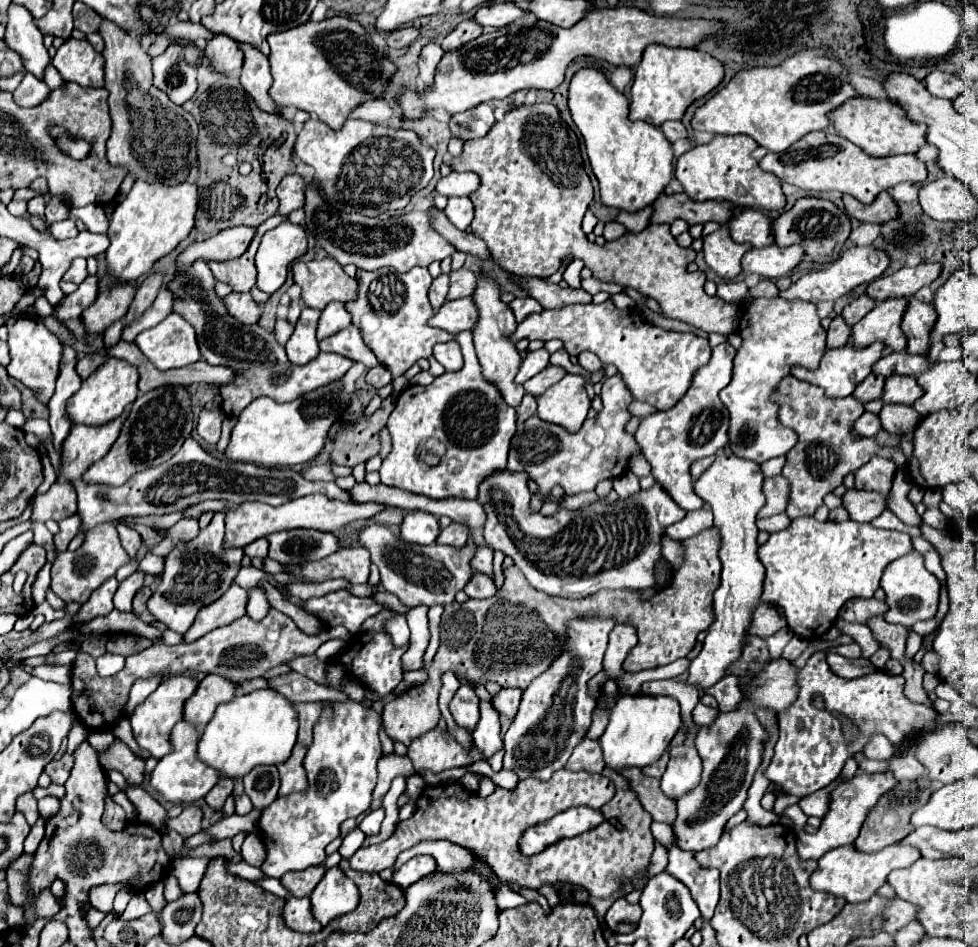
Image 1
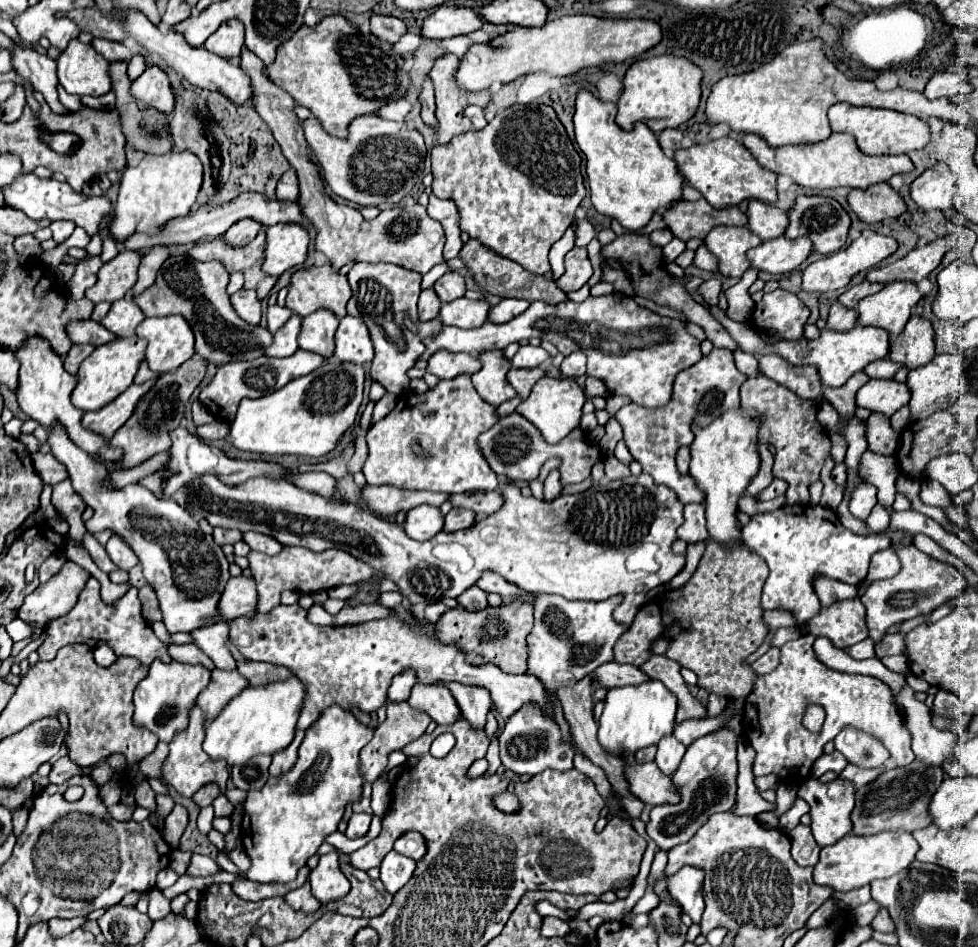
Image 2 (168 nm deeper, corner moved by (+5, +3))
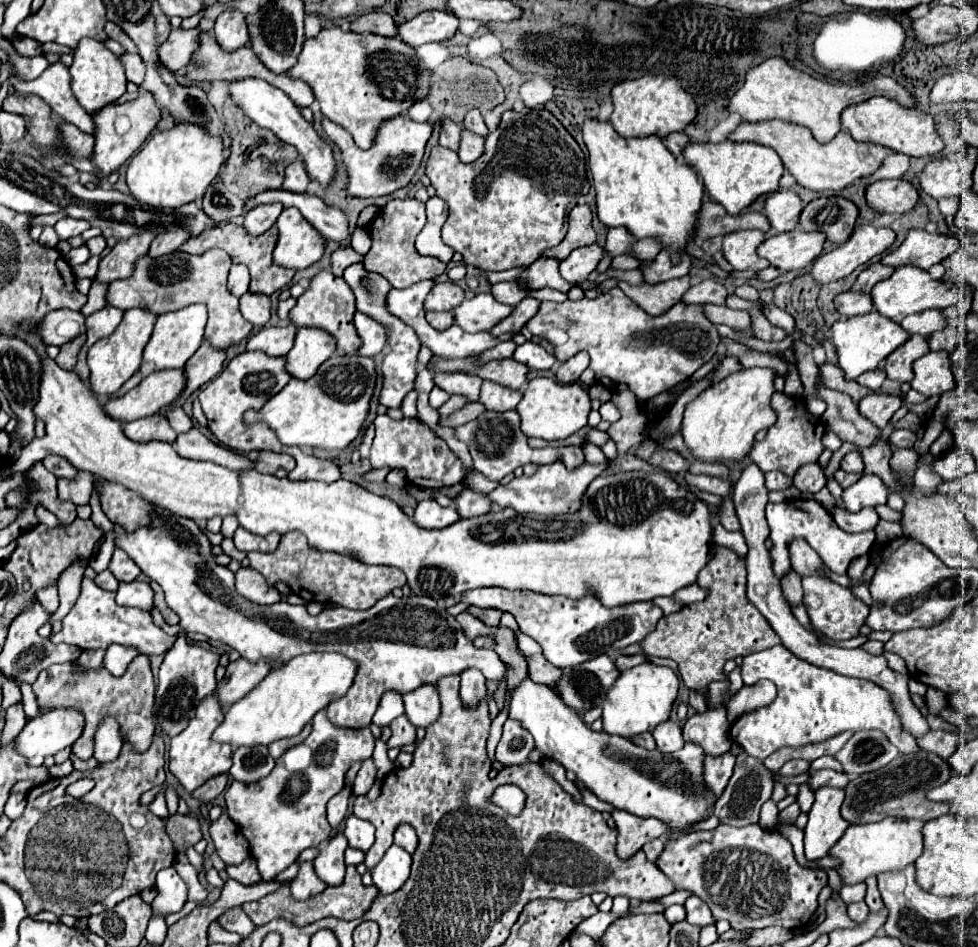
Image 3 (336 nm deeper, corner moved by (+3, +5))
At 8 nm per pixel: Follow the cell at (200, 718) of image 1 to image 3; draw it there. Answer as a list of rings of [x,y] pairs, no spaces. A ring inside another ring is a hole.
[[[237,659],[229,663],[227,675],[217,683],[213,695],[217,697],[221,707],[227,709],[243,695],[247,695],[267,673],[269,673],[269,661],[249,663],[247,659]]]

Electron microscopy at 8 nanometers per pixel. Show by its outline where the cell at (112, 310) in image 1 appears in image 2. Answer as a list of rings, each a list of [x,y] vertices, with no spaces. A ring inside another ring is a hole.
[[[121,249],[115,259],[103,263],[97,273],[97,283],[85,291],[85,297],[93,303],[123,299],[137,281],[137,267],[141,261],[139,251]]]

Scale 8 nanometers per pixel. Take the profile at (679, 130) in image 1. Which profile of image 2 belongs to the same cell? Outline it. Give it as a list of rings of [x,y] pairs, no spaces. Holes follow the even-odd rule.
[[[665,129],[661,131],[659,135],[659,143],[663,149],[669,149],[669,151],[677,151],[681,149],[681,141],[683,141],[683,133],[679,129]]]

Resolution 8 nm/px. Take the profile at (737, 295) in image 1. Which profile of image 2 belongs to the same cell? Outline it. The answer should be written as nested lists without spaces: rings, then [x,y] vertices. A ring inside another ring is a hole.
[[[707,279],[699,285],[699,293],[703,295],[703,299],[709,303],[709,305],[717,305],[717,299],[719,299],[719,293],[721,293],[721,281],[719,279]]]

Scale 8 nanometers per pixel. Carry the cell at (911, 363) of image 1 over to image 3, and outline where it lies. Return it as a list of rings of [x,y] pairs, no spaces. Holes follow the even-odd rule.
[[[883,369],[865,371],[863,375],[859,375],[859,377],[857,377],[857,381],[859,381],[861,385],[869,387],[871,391],[877,391],[877,389],[883,385],[883,381],[885,381],[885,371],[883,371]]]

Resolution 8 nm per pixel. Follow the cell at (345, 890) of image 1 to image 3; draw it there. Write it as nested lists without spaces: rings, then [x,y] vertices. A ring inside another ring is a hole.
[[[335,833],[327,845],[321,847],[321,853],[315,857],[315,873],[317,877],[331,887],[341,885],[345,877],[345,861],[343,861],[343,851],[347,847],[347,839],[343,833]]]

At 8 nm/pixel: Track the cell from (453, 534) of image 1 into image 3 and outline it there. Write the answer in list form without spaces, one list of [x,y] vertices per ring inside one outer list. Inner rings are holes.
[[[463,491],[455,501],[455,507],[457,507],[457,513],[461,519],[471,519],[471,517],[479,517],[479,515],[485,515],[489,513],[491,509],[491,501],[483,495],[483,493],[477,493],[477,491]]]

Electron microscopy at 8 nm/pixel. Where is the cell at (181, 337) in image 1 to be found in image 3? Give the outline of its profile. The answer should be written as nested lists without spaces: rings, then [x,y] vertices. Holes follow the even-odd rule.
[[[201,303],[199,305],[187,305],[183,309],[157,315],[153,335],[151,335],[151,339],[145,347],[145,353],[143,353],[145,365],[149,365],[155,371],[157,369],[181,369],[187,363],[187,359],[203,343],[205,323],[207,323],[207,309]]]

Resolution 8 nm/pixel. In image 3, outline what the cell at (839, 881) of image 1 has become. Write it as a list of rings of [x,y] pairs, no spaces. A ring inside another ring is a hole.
[[[887,817],[879,823],[869,823],[869,825],[849,825],[845,835],[829,851],[833,859],[841,861],[841,865],[837,865],[835,871],[839,873],[845,885],[855,885],[871,875],[905,869],[909,863],[915,863],[923,853],[921,827],[923,821],[895,819],[895,817]]]

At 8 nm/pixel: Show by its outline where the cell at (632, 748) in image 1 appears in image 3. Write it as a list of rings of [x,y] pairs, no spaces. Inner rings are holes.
[[[639,665],[621,673],[615,685],[609,689],[607,699],[603,703],[603,731],[621,735],[621,737],[637,737],[645,731],[653,731],[659,723],[667,721],[677,697],[679,677],[669,667],[659,665]]]

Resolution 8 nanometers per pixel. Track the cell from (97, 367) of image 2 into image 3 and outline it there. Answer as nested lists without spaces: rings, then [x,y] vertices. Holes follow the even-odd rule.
[[[129,309],[129,311],[125,311],[119,327],[109,337],[99,339],[87,351],[87,365],[91,371],[91,375],[89,375],[91,391],[99,399],[107,399],[107,397],[115,395],[123,387],[123,383],[135,375],[135,371],[139,369],[141,359],[143,359],[143,347],[147,345],[147,341],[151,337],[153,323],[155,323],[155,315],[149,313],[147,309]]]

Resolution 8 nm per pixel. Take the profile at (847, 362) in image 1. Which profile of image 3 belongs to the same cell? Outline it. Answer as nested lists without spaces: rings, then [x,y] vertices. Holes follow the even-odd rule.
[[[871,311],[861,317],[841,319],[831,327],[831,343],[835,345],[839,367],[845,371],[845,379],[857,379],[861,373],[869,369],[877,369],[883,359],[887,359],[889,353],[893,353],[899,345],[903,345],[909,339],[909,333],[891,321],[889,317],[879,315],[877,311]]]

